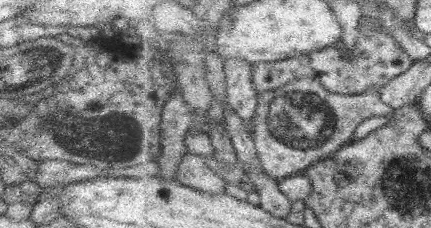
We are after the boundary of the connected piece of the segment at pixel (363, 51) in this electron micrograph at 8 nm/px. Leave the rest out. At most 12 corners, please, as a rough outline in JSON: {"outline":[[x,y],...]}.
{"outline":[[362,17],[339,68],[317,72],[333,94],[385,87],[411,68],[389,32]]}

